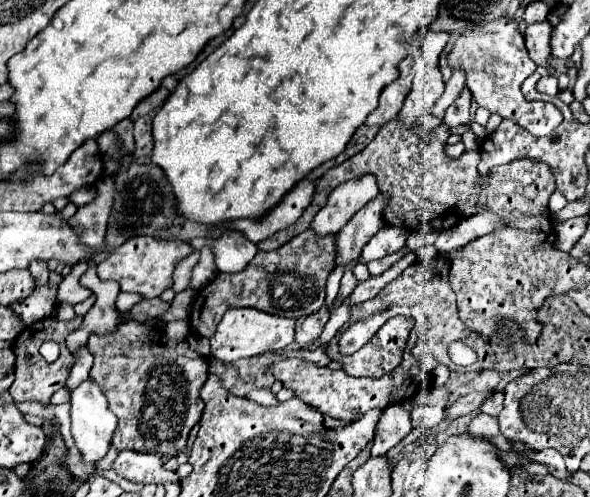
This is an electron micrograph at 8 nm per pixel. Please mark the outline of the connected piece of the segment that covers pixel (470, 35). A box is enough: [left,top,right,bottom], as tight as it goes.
[447,17,563,137]

